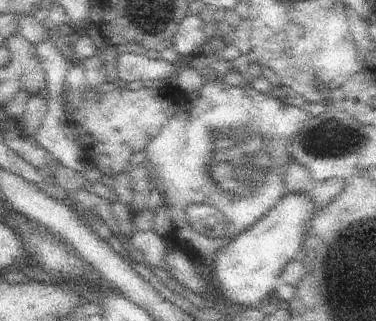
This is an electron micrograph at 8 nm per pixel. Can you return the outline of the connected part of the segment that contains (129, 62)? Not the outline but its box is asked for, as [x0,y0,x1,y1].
[117,51,179,85]

